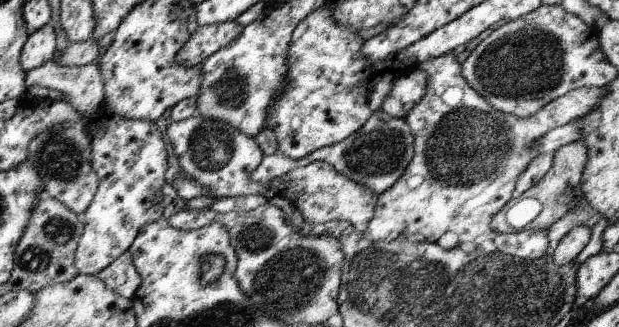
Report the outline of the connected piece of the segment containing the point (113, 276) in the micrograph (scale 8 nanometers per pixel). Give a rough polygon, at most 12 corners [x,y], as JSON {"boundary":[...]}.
{"boundary":[[128,252],[96,276],[127,299],[141,286]]}

